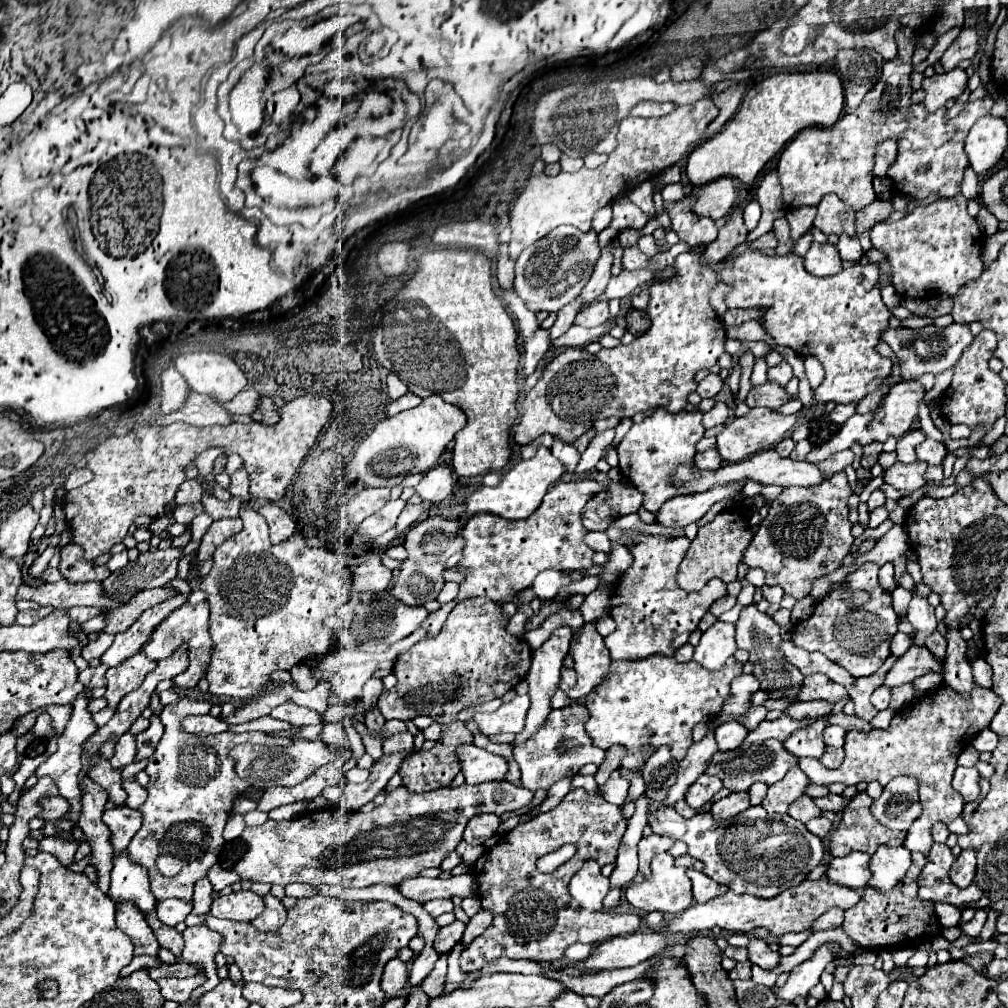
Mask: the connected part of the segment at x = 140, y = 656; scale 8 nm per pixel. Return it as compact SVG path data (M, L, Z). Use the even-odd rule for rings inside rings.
M137 652L135 656L127 658L123 664L109 668L107 672L107 692L105 698L109 700L111 708L117 708L117 704L121 702L121 698L125 694L129 694L131 690L139 688L139 684L143 682L145 674L151 672L157 666L155 660L147 658L143 652Z

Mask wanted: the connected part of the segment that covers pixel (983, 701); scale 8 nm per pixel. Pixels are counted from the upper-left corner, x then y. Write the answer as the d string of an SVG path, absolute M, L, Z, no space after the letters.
M943 684L939 690L925 694L923 698L915 698L907 706L901 708L891 720L891 726L885 730L871 730L859 732L851 730L845 740L845 760L841 768L827 770L815 758L801 758L799 766L805 776L813 784L833 784L843 782L845 786L855 786L859 782L873 782L877 780L881 786L887 786L895 776L913 776L919 780L919 802L921 814L907 830L905 848L917 850L927 856L933 846L931 840L931 826L939 820L951 822L963 812L963 798L953 790L951 780L957 768L957 758L965 750L965 742L971 742L973 736L987 728L999 710L1001 700L995 696L993 690L981 688L975 684L969 698L963 698L951 686Z

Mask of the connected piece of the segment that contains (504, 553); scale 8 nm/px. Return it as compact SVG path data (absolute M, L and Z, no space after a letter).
M577 480L577 482L557 482L547 496L543 498L543 504L537 508L535 514L531 514L527 520L505 520L501 516L479 512L475 514L463 528L465 548L463 548L463 560L459 566L463 566L465 582L459 588L459 594L453 602L443 604L437 612L429 614L429 618L423 622L423 628L427 628L427 634L439 632L439 628L445 624L449 612L455 608L457 602L467 598L485 596L493 602L511 600L521 590L529 588L535 580L535 576L541 570L587 570L593 566L593 550L583 544L583 536L587 534L587 528L583 528L581 522L581 510L591 498L593 492L603 488L603 484L595 480Z

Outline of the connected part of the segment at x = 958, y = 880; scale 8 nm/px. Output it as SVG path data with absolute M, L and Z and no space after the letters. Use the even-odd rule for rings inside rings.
M963 850L959 858L955 858L951 870L949 870L949 878L957 888L967 888L975 876L975 852L971 850Z

